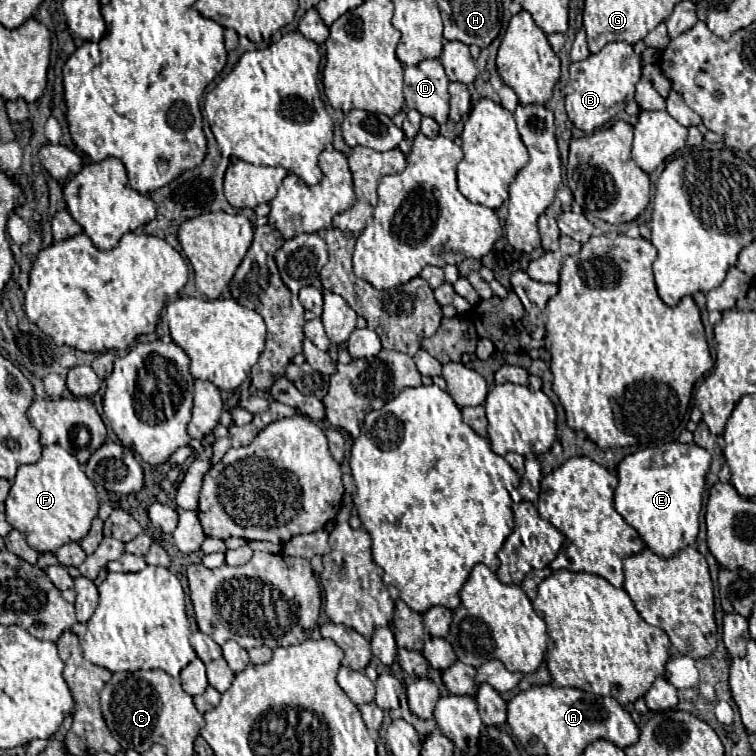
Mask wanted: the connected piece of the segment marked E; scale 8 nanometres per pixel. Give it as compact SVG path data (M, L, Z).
M677 441L631 453L619 463L615 509L659 557L673 557L695 543L709 465L711 455L705 449L695 443L683 445Z

